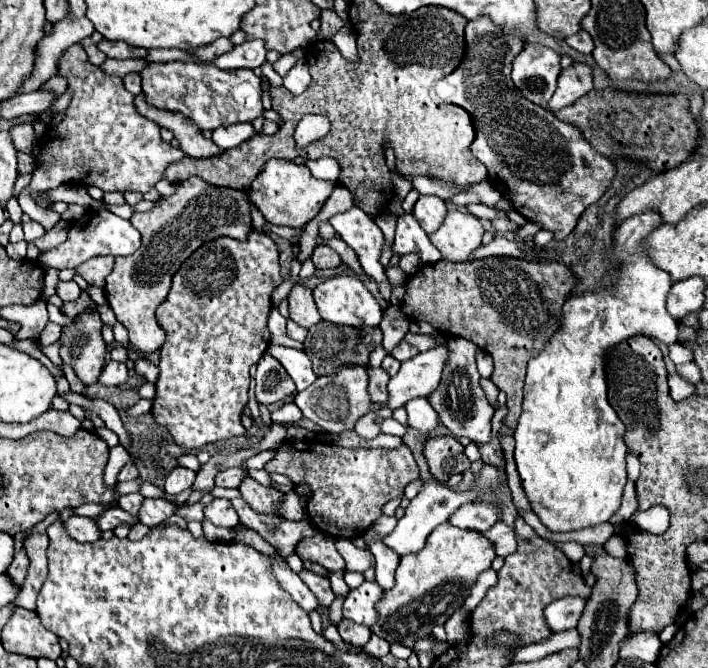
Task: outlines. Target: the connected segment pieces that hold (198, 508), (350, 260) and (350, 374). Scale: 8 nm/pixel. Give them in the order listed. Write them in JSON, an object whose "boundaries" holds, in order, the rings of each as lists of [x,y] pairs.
{"boundaries":[[[[197,502],[191,506],[183,506],[177,508],[175,514],[180,517],[183,517],[187,522],[189,521],[202,522],[204,519],[203,509],[204,506],[200,502]]],[[[318,234],[317,243],[326,244],[334,249],[340,255],[342,261],[348,264],[356,274],[366,275],[357,259],[355,252],[342,239],[333,237],[324,242],[321,236]]],[[[343,367],[333,375],[319,377],[315,383],[311,383],[307,389],[299,391],[295,395],[295,405],[301,409],[301,413],[311,419],[313,423],[321,425],[323,431],[341,433],[345,429],[353,429],[357,419],[369,413],[371,399],[367,395],[367,371],[365,367]]]]}

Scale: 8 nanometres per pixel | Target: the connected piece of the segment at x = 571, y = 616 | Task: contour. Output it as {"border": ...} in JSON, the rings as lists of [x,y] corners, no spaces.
{"border":[[[561,597],[545,607],[545,619],[549,627],[559,633],[565,629],[577,627],[577,621],[585,609],[585,599],[583,597]]]}

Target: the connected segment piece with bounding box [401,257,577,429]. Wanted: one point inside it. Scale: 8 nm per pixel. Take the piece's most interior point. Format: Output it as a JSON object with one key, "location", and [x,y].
{"location":[510,307]}

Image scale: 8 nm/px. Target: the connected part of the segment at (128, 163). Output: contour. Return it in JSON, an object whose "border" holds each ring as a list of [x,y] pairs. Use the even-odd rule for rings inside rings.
{"border":[[[79,43],[63,53],[59,75],[67,77],[75,93],[65,119],[55,129],[47,129],[39,143],[43,165],[33,171],[31,191],[49,191],[63,183],[81,183],[83,187],[95,185],[103,191],[123,193],[131,189],[147,193],[163,179],[171,163],[185,157],[181,149],[171,147],[159,137],[157,123],[141,119],[133,107],[133,95],[123,87],[123,81],[91,65]]]}

